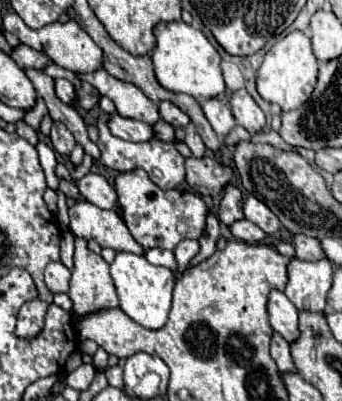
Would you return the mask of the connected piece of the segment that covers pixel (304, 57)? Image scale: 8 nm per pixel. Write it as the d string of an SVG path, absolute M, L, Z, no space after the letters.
M299 30L277 40L273 48L265 54L265 60L257 72L257 92L261 94L263 100L279 104L283 112L305 104L305 100L309 100L309 96L313 94L315 84L317 84L317 58L311 50L309 36Z

